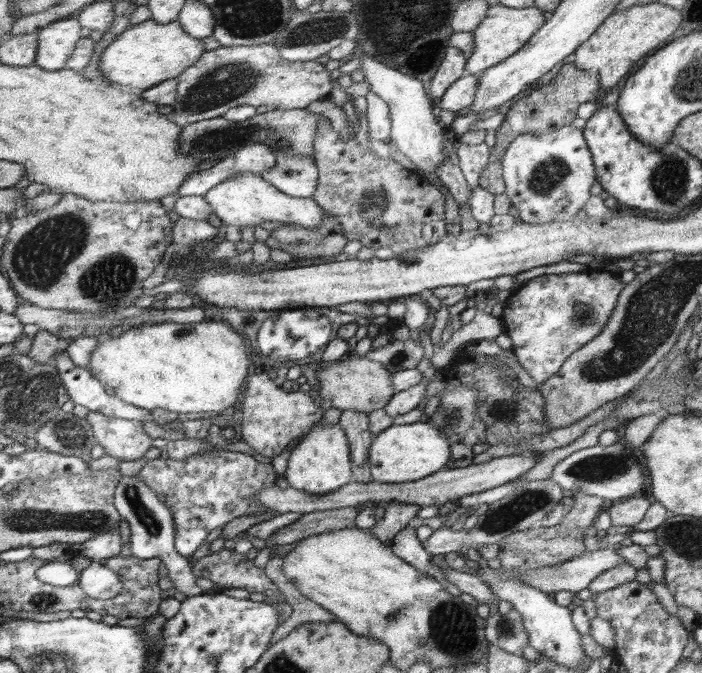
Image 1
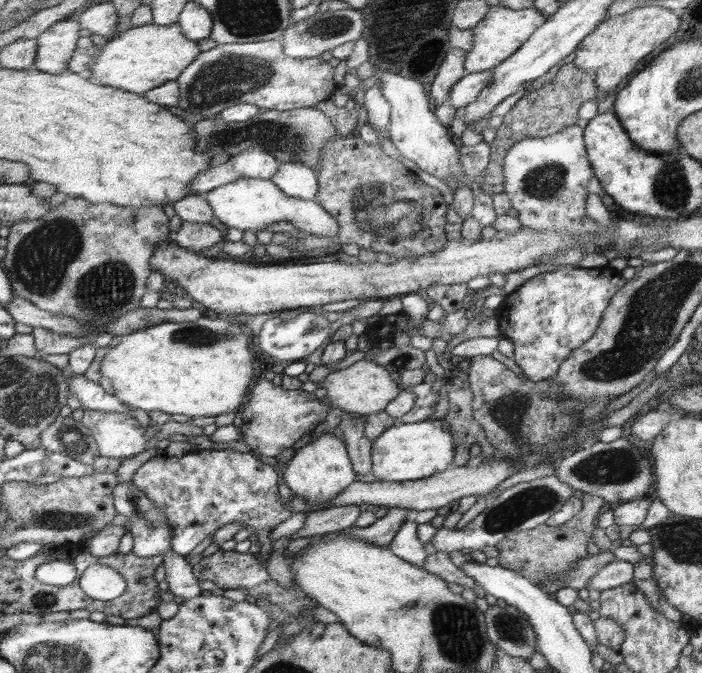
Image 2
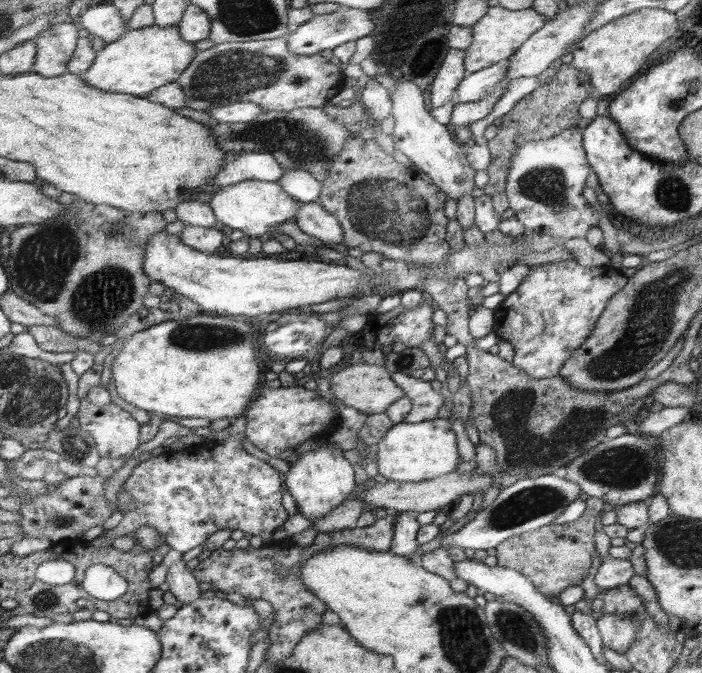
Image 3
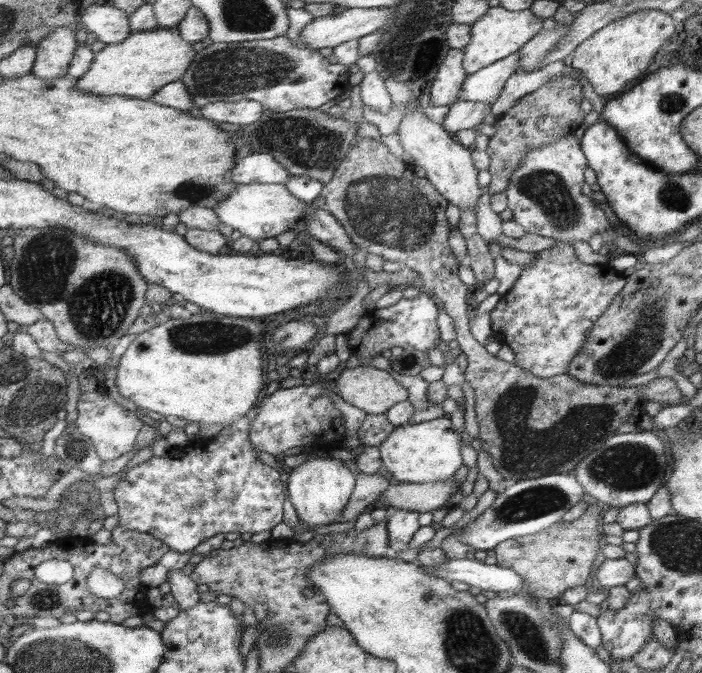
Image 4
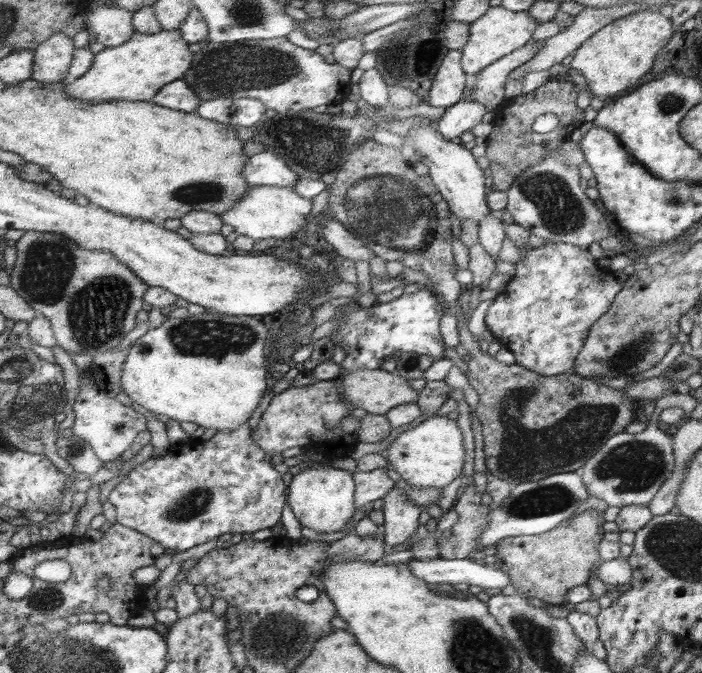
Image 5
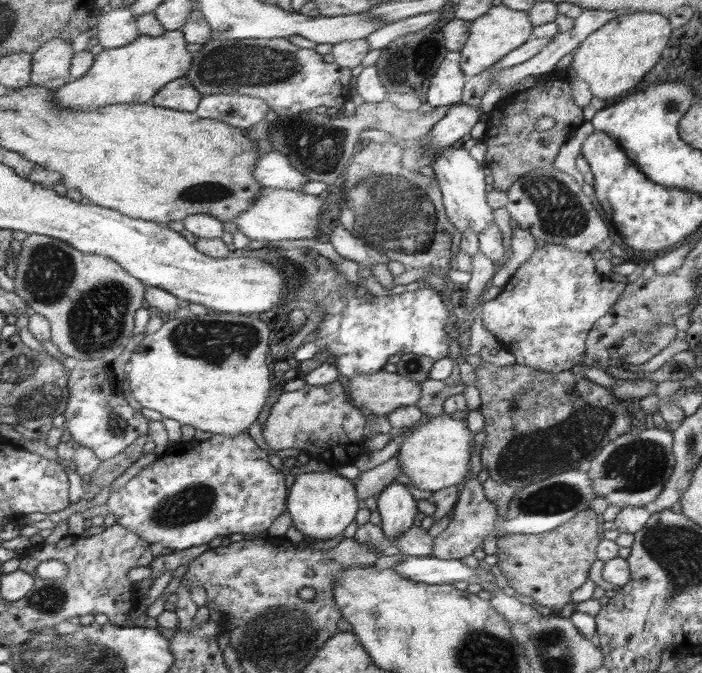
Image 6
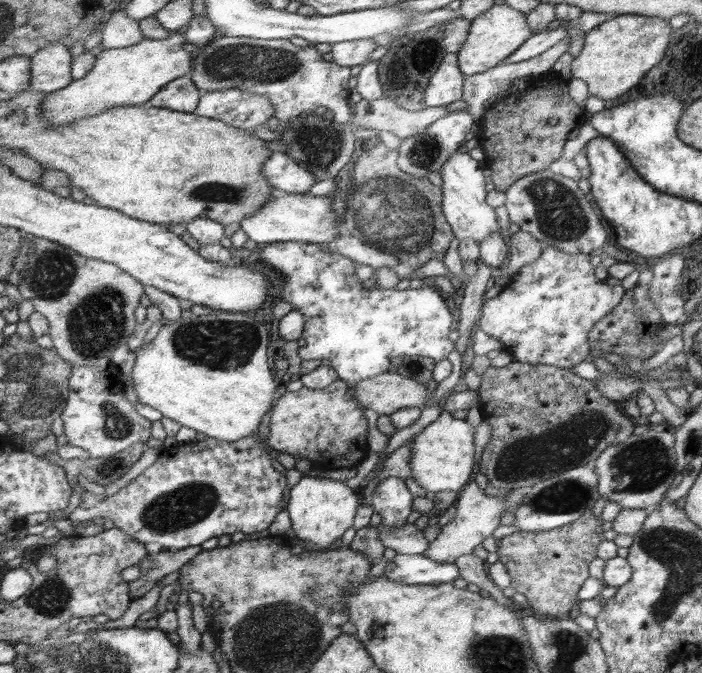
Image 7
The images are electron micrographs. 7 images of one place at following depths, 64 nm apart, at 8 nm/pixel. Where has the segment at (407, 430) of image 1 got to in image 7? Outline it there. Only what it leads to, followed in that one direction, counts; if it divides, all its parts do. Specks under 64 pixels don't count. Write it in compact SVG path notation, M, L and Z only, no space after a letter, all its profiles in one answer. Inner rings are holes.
M442 411L438 418L412 439L410 472L412 478L428 492L453 490L460 492L470 482L474 470L474 428L466 419L458 420L452 413Z

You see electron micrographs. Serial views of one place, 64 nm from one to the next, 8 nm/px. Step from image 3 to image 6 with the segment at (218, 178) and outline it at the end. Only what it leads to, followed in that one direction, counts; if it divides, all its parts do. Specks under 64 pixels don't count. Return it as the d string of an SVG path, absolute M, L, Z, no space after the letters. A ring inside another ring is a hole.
M273 150L256 157L255 182L265 188L302 192L308 180L290 164L288 156Z

